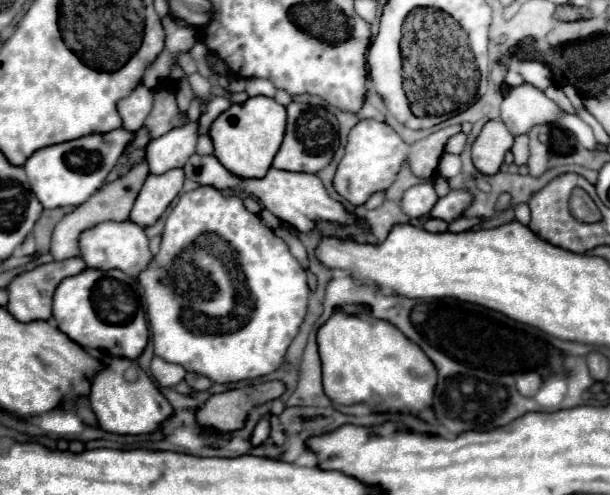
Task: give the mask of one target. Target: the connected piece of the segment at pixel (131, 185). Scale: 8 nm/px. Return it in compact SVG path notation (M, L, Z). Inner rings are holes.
M140 159L138 163L134 163L124 175L120 175L118 179L114 179L112 183L104 183L88 201L84 201L82 205L78 205L72 213L64 215L62 221L56 225L54 233L52 233L52 245L50 245L50 251L54 255L54 259L68 259L68 257L78 257L78 245L76 245L76 239L78 235L88 229L88 227L94 227L102 221L124 221L128 219L130 215L130 209L136 201L136 195L144 183L148 175L148 163L146 159Z

